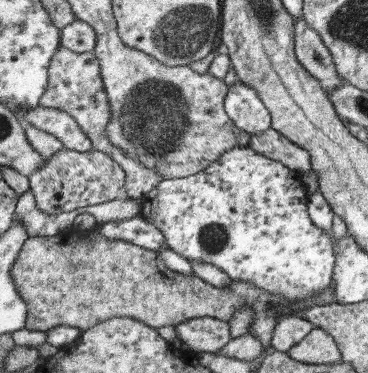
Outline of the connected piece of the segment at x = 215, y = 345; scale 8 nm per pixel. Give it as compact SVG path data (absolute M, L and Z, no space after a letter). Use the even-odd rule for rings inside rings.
M209 317L180 322L174 325L174 331L187 351L197 355L204 352L214 354L230 340L228 324Z

